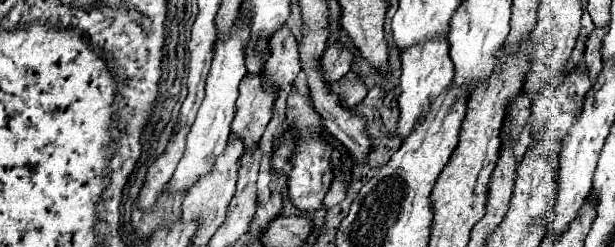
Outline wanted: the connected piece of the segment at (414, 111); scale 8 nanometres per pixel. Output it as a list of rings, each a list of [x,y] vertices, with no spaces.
[[[446,38],[442,40],[432,40],[426,44],[418,44],[418,48],[408,48],[404,54],[400,54],[402,60],[402,76],[400,76],[400,96],[398,96],[398,108],[400,108],[400,118],[398,118],[398,138],[406,140],[406,136],[412,134],[416,124],[430,112],[432,100],[438,98],[452,82],[452,72],[454,64],[450,64],[450,56],[446,52]]]

